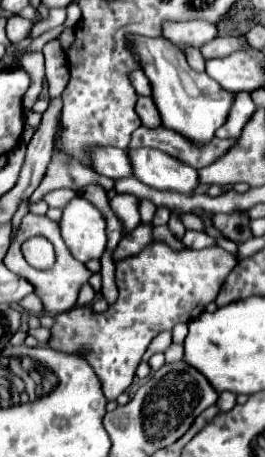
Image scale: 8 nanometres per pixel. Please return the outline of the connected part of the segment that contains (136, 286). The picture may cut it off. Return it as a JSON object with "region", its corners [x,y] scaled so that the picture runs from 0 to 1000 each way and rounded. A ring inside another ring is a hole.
{"region":[[[577,527],[532,554],[472,562],[434,575],[434,615],[442,615],[442,632],[449,632],[442,659],[426,667],[411,667],[411,676],[396,685],[358,685],[343,667],[275,672],[268,681],[223,685],[208,694],[208,711],[200,711],[200,751],[185,751],[185,755],[200,764],[245,768],[245,772],[275,772],[275,768],[291,768],[291,759],[336,759],[343,768],[336,768],[328,790],[351,803],[351,812],[366,816],[404,877],[434,877],[494,842],[509,807],[517,807],[555,755],[570,751],[570,742],[608,724],[645,724],[653,711],[668,711],[668,707],[713,707],[713,702],[743,698],[774,681],[774,667],[789,667],[819,654],[834,624],[849,619],[891,578],[894,562],[879,562],[872,554],[857,554],[834,540],[796,540],[796,545],[758,545],[758,549],[706,545],[706,549],[660,554],[630,532]]]}

